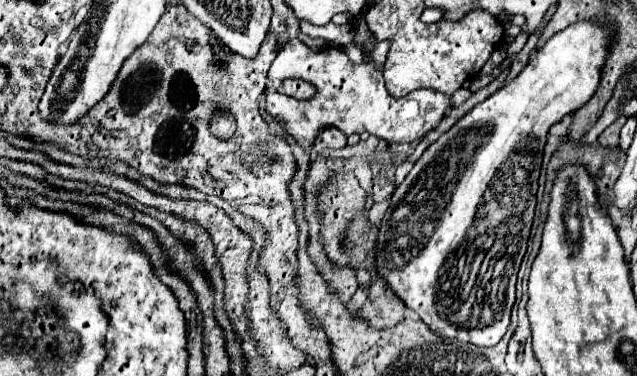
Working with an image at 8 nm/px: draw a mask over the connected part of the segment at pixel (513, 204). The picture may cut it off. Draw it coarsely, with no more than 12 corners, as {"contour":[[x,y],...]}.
{"contour":[[613,25],[553,35],[391,195],[377,271],[433,333],[505,335],[547,131]]}

